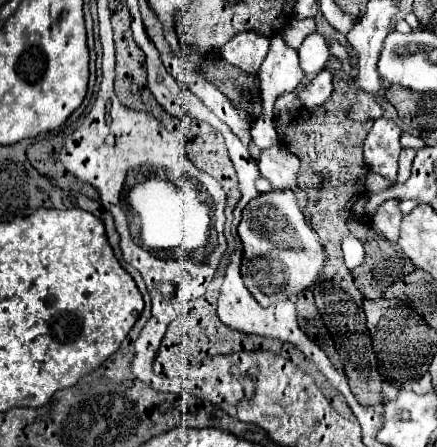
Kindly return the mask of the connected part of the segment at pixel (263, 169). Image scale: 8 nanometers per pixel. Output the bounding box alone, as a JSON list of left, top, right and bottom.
[257,144,299,192]

